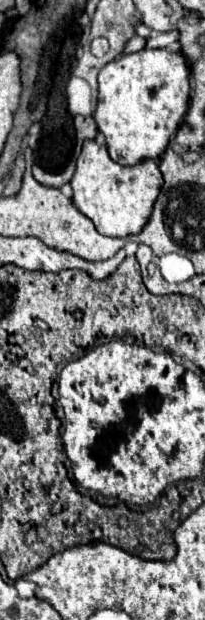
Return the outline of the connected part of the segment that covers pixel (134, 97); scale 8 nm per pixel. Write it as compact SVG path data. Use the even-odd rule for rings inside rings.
M143 49L109 61L99 73L99 95L93 117L105 135L111 159L121 165L135 165L145 157L157 159L179 129L179 121L189 105L189 89L189 67L181 53Z

